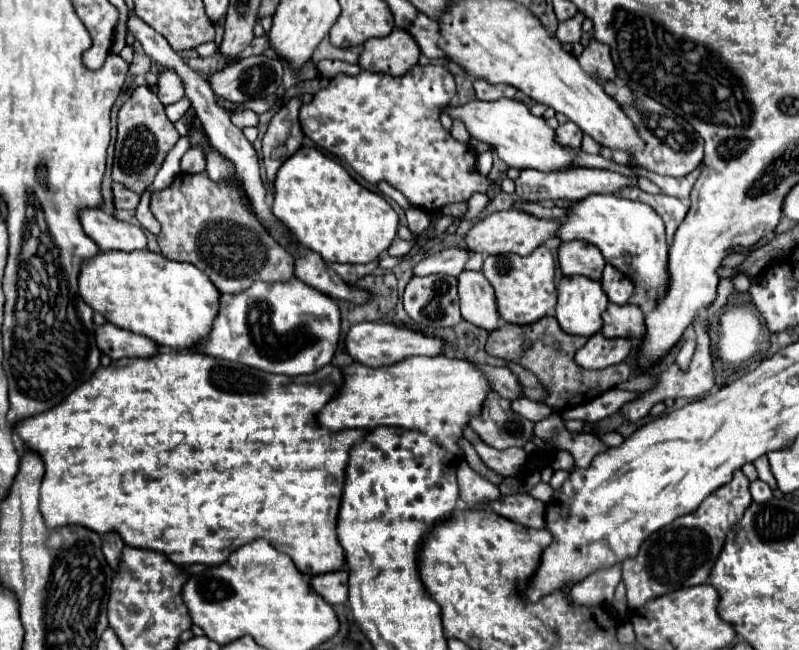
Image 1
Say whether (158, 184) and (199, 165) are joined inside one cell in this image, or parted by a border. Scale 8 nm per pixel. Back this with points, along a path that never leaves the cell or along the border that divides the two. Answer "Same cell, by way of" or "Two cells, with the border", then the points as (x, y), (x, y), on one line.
Two cells, with the border (180, 172), (181, 159), (183, 158), (183, 155), (187, 152), (187, 149), (189, 149), (190, 146)

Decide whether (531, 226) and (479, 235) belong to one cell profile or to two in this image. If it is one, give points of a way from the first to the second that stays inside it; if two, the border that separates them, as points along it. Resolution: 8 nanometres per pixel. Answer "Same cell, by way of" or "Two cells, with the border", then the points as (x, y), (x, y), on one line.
Same cell, by way of (504, 223)

